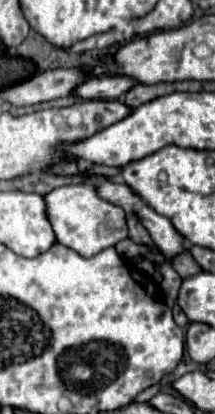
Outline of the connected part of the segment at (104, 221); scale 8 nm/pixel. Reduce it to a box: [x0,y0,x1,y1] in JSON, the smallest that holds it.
[46,183,128,257]

